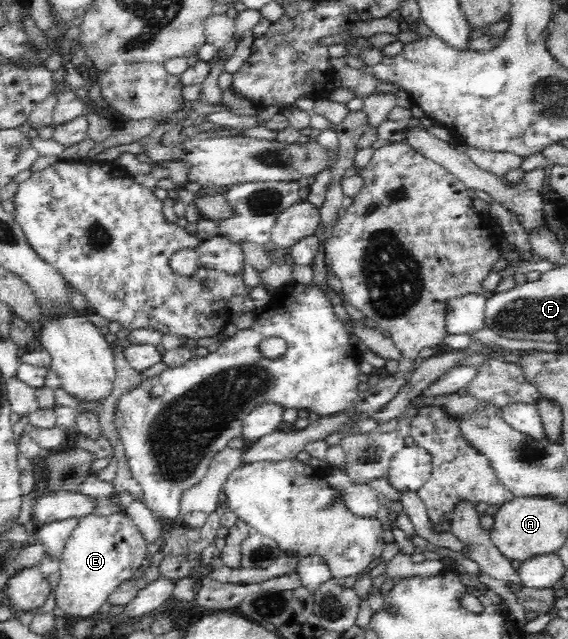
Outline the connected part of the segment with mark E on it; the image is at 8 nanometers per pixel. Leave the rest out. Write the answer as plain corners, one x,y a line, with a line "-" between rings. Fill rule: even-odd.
125,513
90,514
80,518
66,538
59,560
60,579
55,588
57,606
68,619
98,616
100,606
123,582
133,578
146,558
147,539

